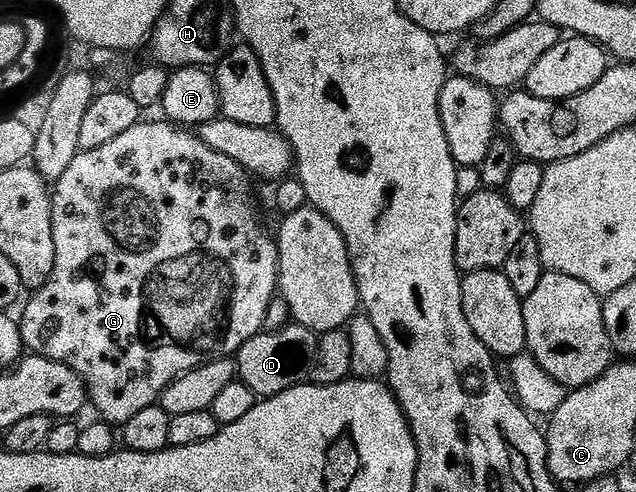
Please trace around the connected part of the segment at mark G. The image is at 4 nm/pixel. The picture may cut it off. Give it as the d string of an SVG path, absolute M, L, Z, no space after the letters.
M139 122L136 126L132 126L132 130L127 130L125 134L120 134L120 138L115 138L112 142L107 142L105 146L100 146L100 150L88 150L87 152L79 152L76 158L72 158L72 166L68 166L68 170L64 170L64 174L53 185L52 199L52 238L56 242L56 260L52 266L52 272L44 287L37 289L33 293L34 296L26 304L26 309L20 317L20 325L22 332L23 345L33 355L43 356L49 360L60 362L64 366L68 366L79 378L84 382L86 387L86 395L89 403L94 404L94 408L99 412L101 419L111 426L121 426L128 422L128 418L133 418L136 414L140 414L140 410L148 410L155 407L161 399L162 392L169 386L178 376L183 376L185 372L190 372L194 368L200 367L202 364L210 364L213 360L224 360L233 357L240 350L240 346L244 346L244 342L248 342L253 336L263 331L266 320L266 311L270 308L270 299L276 296L279 291L278 287L278 246L273 235L270 236L262 229L262 224L258 221L258 208L254 205L254 188L251 177L236 162L232 162L232 158L227 158L225 154L216 154L216 150L212 150L212 146L208 146L193 131L187 130L185 127L169 122L161 122L162 124L146 124L147 122Z

